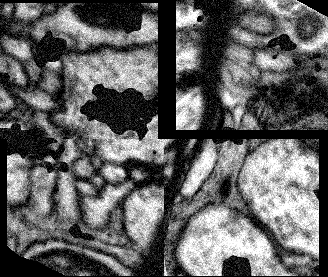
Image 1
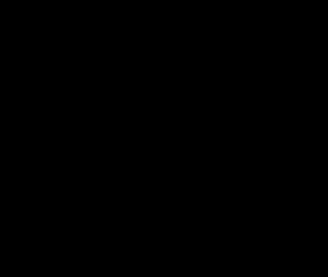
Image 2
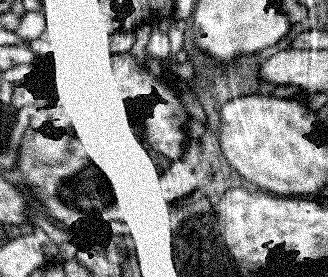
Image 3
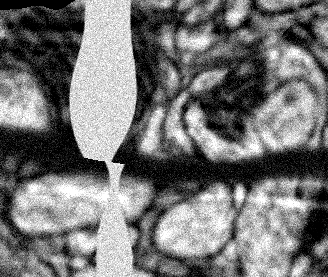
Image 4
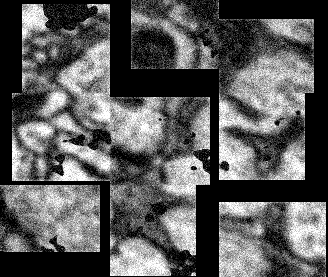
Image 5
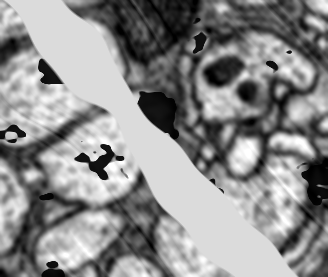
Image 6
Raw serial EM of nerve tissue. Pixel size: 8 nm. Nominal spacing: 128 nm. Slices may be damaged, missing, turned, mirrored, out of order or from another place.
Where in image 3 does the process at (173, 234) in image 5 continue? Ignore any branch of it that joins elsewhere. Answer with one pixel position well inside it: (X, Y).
(327, 68)

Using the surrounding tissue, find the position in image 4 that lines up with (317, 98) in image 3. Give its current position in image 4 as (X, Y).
(21, 176)

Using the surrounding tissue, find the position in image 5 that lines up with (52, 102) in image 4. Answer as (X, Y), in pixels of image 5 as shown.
(237, 79)

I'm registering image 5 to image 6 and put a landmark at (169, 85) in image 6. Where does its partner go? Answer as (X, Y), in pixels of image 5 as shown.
(203, 64)

